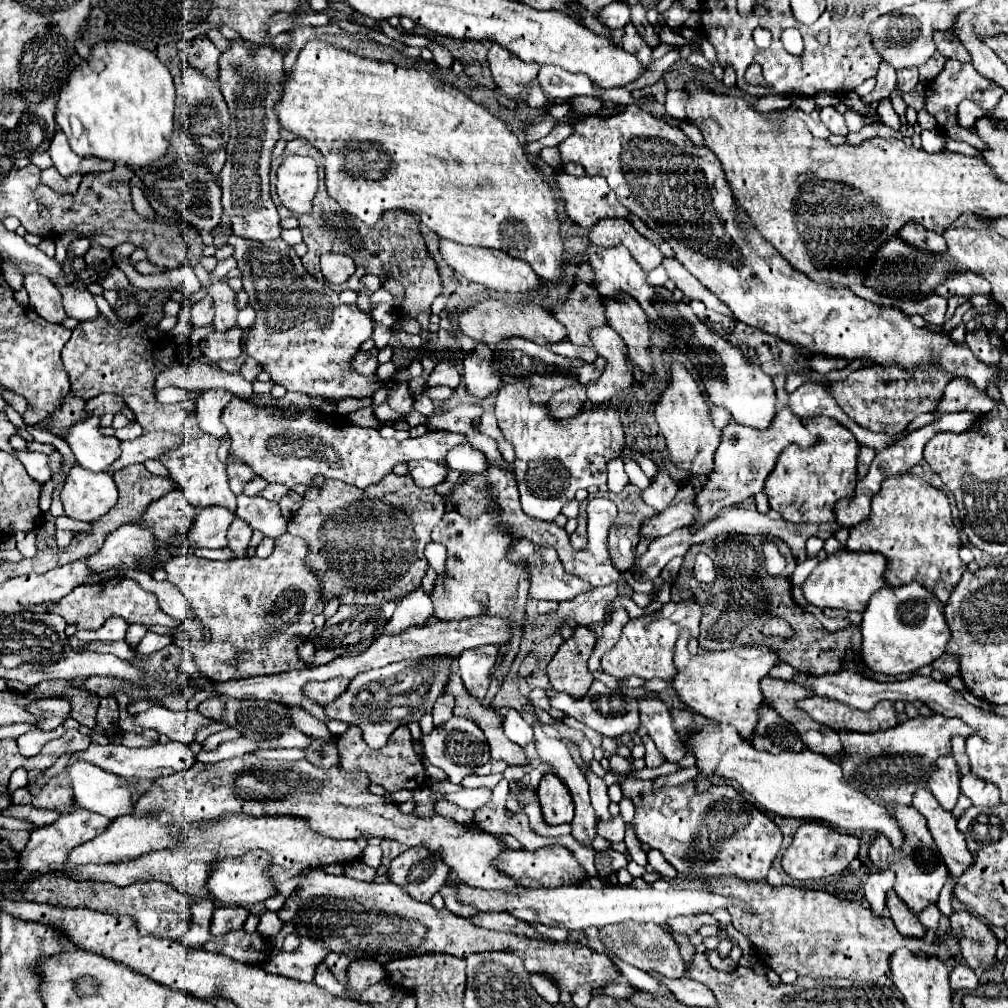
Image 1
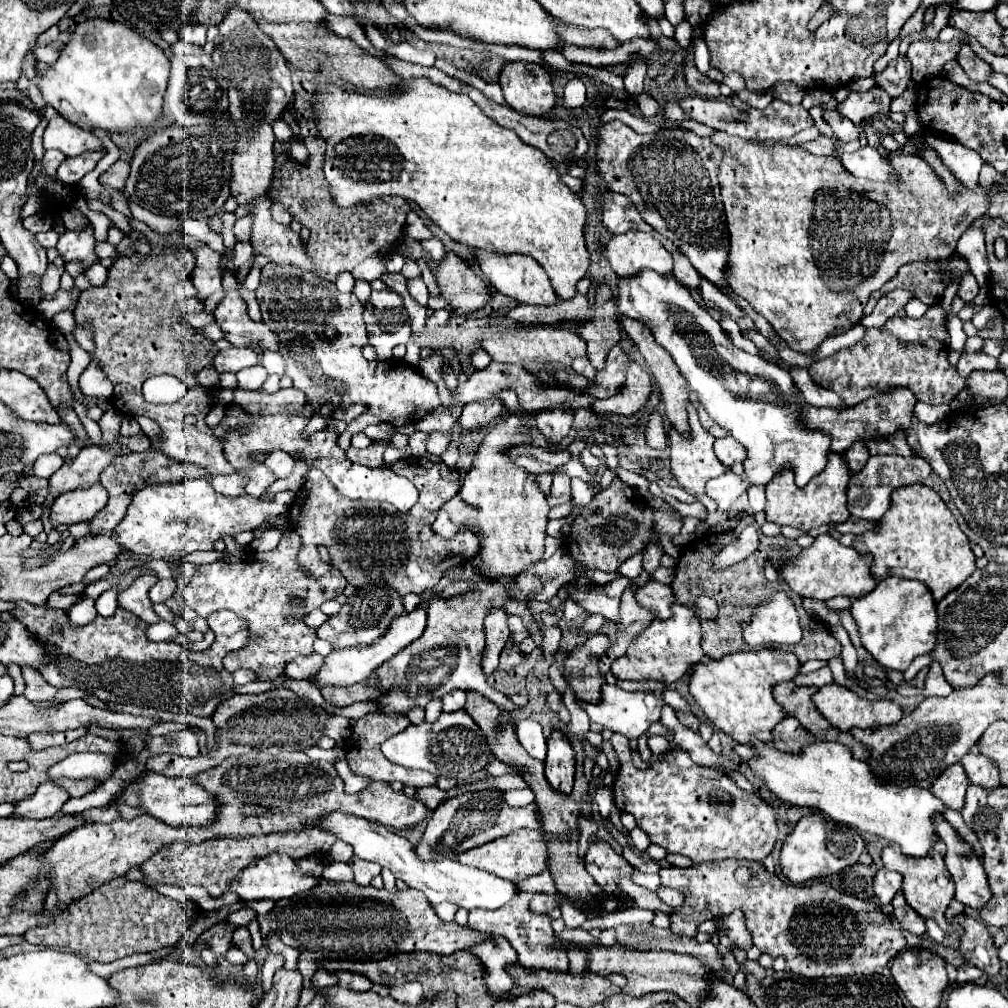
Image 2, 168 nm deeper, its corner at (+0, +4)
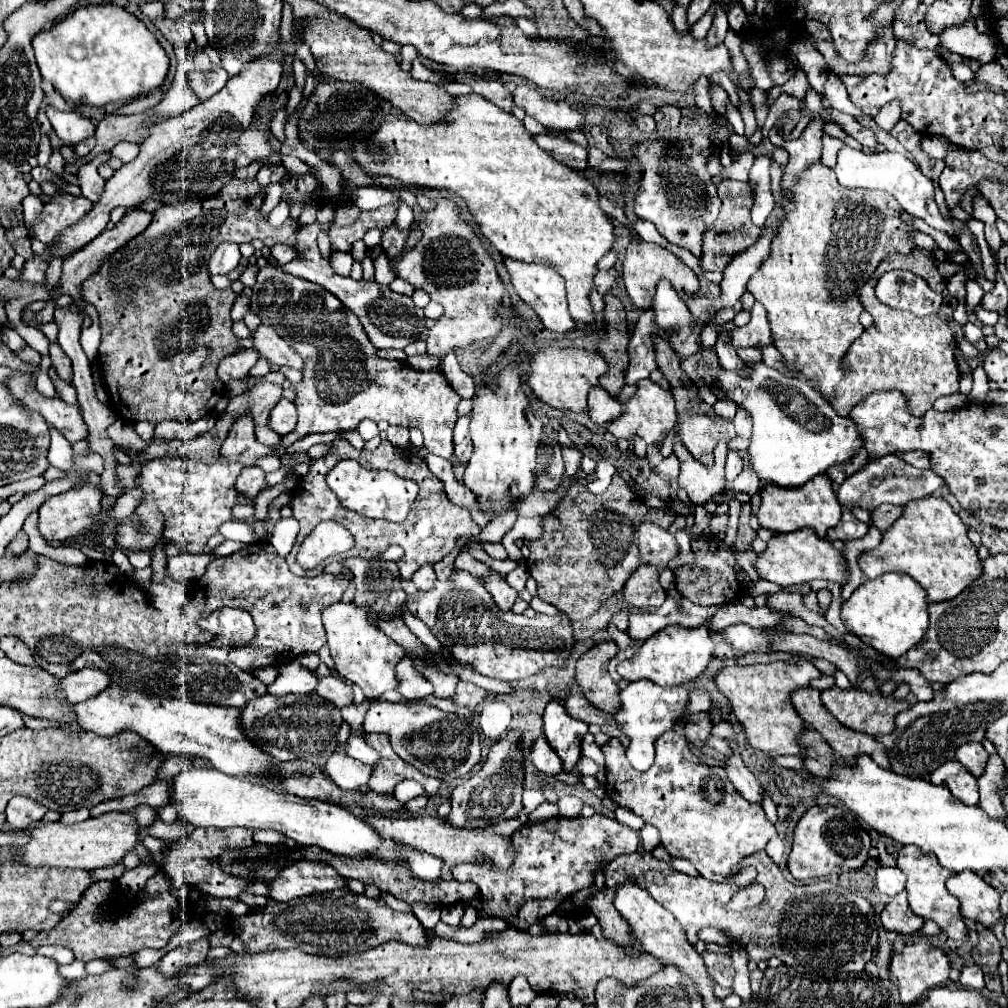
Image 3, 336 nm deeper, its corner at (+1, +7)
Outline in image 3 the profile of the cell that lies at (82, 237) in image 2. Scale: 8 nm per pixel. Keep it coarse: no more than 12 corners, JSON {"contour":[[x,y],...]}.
{"contour":[[59,195],[43,207],[29,231],[55,245],[67,227],[77,225],[93,203]]}

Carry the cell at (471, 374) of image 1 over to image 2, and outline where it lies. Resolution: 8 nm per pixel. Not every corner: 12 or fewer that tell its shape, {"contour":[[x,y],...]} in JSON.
{"contour":[[498,396],[466,404],[462,436],[490,424],[502,412]]}

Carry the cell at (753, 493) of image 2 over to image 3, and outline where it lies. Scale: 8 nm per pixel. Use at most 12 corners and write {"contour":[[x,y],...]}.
{"contour":[[741,471],[733,481],[733,493],[755,497],[761,481],[753,471]]}

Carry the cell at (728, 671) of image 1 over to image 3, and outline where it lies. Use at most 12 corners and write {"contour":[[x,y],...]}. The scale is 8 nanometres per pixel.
{"contour":[[807,661],[727,665],[713,673],[747,741],[799,755],[795,687]]}

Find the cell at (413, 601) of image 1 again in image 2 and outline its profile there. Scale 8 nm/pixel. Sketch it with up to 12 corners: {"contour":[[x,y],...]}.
{"contour":[[426,610],[394,618],[368,648],[332,650],[314,688],[354,686],[422,636]]}

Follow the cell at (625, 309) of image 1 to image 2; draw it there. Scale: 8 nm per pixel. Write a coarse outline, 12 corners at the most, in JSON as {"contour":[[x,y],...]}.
{"contour":[[642,322],[623,329],[654,374],[670,426],[690,440],[690,390]]}

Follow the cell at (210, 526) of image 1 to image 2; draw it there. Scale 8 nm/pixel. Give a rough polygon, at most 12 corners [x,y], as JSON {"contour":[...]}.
{"contour":[[240,472],[212,476],[216,492],[240,496],[246,476]]}

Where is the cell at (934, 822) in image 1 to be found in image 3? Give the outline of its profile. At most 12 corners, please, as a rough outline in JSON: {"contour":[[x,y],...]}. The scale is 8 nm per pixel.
{"contour":[[979,873],[947,879],[961,913],[985,927],[999,915],[999,893]]}

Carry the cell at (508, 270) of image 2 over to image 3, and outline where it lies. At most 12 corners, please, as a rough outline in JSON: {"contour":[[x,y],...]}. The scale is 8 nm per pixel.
{"contour":[[505,259],[511,283],[547,329],[573,329],[565,281],[547,265]]}

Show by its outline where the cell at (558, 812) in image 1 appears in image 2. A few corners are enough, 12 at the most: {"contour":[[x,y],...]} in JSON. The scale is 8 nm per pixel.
{"contour":[[560,730],[548,738],[546,778],[554,790],[572,792],[576,756]]}

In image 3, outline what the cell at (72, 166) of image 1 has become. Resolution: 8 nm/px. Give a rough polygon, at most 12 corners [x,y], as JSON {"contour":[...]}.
{"contour":[[47,107],[57,137],[79,145],[95,135],[83,115]]}

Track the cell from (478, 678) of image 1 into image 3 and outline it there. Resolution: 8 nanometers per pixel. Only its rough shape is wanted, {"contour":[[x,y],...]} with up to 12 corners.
{"contour":[[499,575],[487,581],[491,593],[501,611],[509,611],[517,599],[515,591]]}

